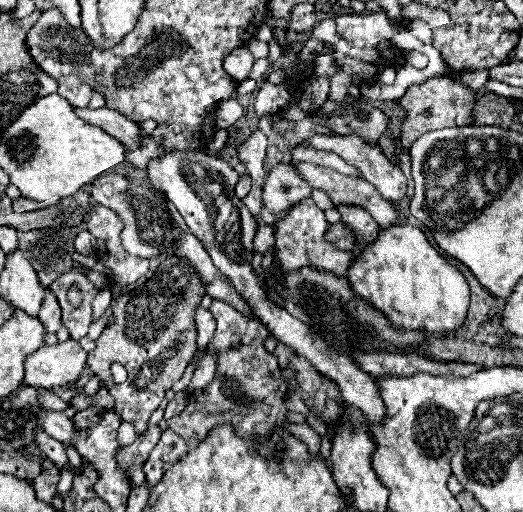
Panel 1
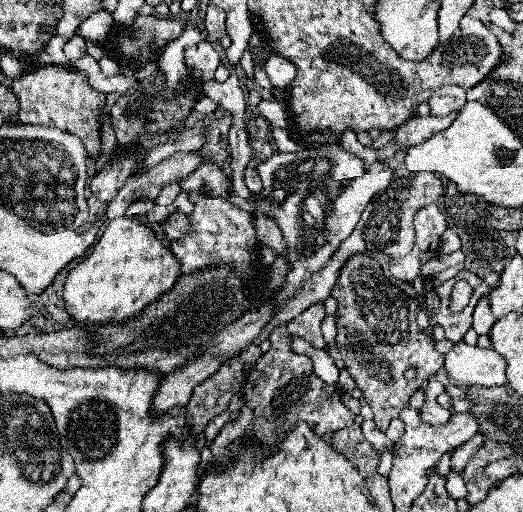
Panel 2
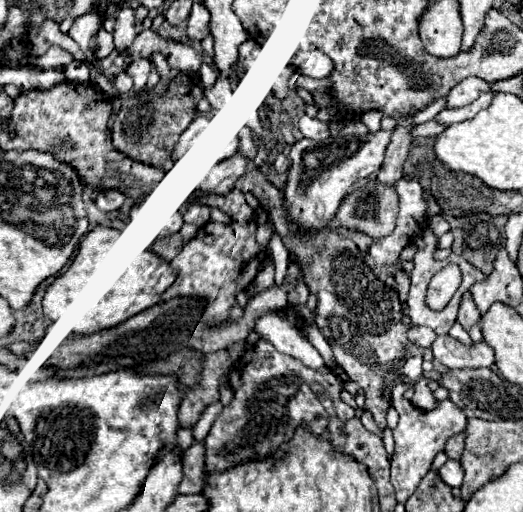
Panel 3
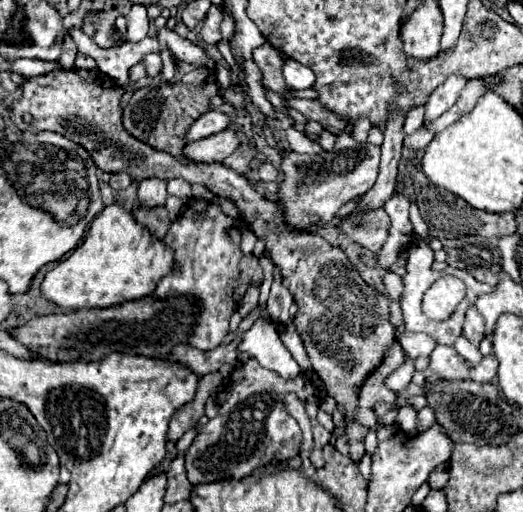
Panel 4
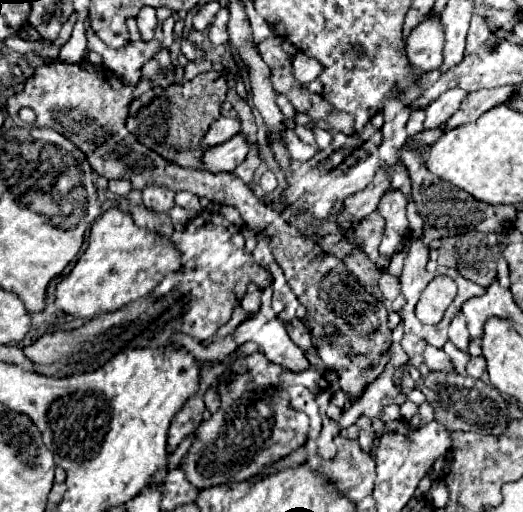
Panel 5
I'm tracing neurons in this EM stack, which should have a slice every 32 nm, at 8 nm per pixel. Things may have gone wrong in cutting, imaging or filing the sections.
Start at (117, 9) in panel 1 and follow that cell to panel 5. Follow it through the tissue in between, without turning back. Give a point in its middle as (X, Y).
(424, 48)

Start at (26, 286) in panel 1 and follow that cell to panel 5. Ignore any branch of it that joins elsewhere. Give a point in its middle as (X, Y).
(497, 301)

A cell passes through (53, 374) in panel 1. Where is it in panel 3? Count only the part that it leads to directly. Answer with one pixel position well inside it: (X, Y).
(447, 350)

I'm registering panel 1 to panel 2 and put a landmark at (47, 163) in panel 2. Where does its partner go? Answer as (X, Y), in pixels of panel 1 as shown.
(452, 159)

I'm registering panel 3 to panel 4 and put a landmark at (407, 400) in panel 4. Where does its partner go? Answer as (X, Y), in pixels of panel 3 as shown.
(418, 383)

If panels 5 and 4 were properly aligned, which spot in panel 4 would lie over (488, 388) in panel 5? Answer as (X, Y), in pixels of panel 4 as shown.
(494, 394)

